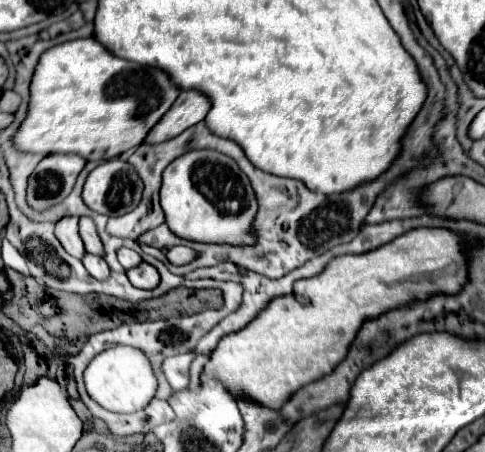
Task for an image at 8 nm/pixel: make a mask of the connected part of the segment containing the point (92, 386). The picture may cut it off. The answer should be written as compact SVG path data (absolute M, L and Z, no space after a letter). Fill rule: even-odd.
M118 346L100 352L84 370L84 384L88 396L96 404L116 414L132 414L144 410L156 392L156 378L148 358L130 346Z

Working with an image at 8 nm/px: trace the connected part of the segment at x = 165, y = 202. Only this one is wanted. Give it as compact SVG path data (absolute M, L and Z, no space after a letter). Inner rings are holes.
M190 150L178 156L166 170L160 190L160 204L168 228L186 240L254 244L250 224L258 210L248 176L238 164L216 150Z

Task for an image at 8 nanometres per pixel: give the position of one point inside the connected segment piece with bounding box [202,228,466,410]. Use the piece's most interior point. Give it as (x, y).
(296, 339)

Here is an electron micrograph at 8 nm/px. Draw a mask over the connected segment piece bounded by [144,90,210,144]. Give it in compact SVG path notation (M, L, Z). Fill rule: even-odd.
M186 90L180 92L178 100L170 106L170 110L158 120L158 124L148 132L144 144L160 144L170 138L176 138L182 130L198 124L208 114L210 104L204 94Z

